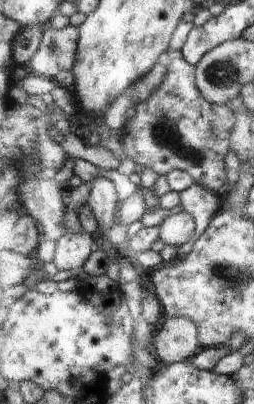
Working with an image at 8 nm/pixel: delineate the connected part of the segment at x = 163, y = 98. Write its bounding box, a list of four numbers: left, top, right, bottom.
[124,51,238,194]

